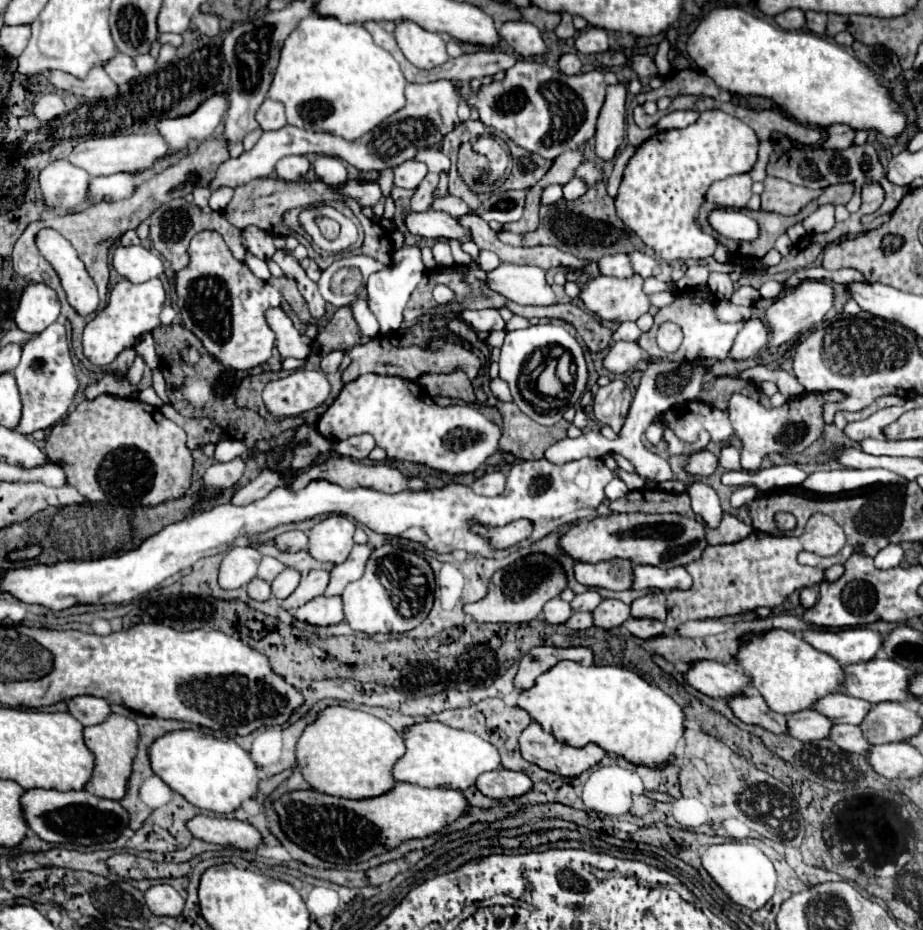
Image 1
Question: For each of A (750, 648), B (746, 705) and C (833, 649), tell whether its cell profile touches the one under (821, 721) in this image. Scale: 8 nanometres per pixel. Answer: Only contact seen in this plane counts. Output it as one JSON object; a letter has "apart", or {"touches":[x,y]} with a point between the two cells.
{"A":{"touches":[800,711]},"B":{"touches":[786,725]},"C":"apart"}

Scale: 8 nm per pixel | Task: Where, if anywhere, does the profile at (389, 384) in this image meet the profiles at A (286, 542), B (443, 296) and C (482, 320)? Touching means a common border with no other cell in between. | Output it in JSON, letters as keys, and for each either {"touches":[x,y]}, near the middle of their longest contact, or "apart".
{"A":"apart","B":"apart","C":"apart"}

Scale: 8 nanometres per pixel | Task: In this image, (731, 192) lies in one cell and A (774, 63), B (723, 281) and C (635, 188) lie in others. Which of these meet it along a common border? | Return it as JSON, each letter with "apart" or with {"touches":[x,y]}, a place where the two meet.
{"A":"apart","B":"apart","C":{"touches":[722,179]}}

